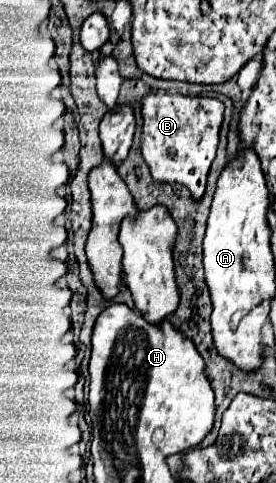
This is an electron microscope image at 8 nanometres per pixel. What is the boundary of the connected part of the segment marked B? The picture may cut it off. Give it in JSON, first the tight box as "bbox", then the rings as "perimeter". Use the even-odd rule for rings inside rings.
{"bbox":[141,93,223,199],"perimeter":[[[149,93],[141,99],[141,117],[141,155],[149,165],[153,179],[159,183],[183,183],[193,193],[193,199],[201,199],[219,143],[223,103],[211,97]]]}

